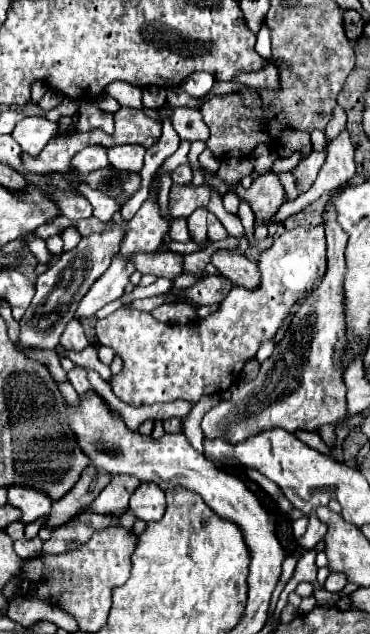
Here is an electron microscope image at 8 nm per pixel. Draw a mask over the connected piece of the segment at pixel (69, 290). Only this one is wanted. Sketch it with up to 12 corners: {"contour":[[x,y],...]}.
{"contour":[[129,221],[81,237],[37,277],[23,347],[55,349]]}

